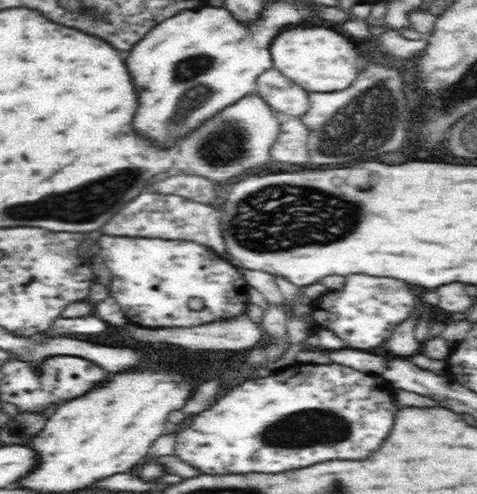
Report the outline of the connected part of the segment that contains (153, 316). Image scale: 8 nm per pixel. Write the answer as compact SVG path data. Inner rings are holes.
M100 235L101 252L104 264L112 275L110 295L122 307L124 315L130 322L150 328L167 326L194 326L209 323L212 320L226 320L242 313L248 303L248 289L244 278L236 268L220 260L208 248L196 242L180 242L180 240L138 240L138 237ZM190 298L202 298L203 310L192 310L188 306Z

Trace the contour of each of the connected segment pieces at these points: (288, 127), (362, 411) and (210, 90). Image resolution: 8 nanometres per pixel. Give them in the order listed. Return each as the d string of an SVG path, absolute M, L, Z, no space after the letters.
M287 118L281 124L281 132L277 136L269 154L274 156L276 162L292 162L292 164L304 164L306 158L306 141L309 137L309 129L299 118Z
M294 361L282 367L276 373L247 380L241 385L228 390L210 410L205 410L195 416L192 422L179 432L174 442L174 455L178 456L184 464L198 470L200 475L208 474L210 476L242 475L248 474L248 472L284 472L286 468L304 468L304 466L324 462L324 460L332 460L332 458L352 458L352 460L354 458L366 458L372 450L380 447L390 427L392 427L396 408L390 402L388 394L390 394L388 384L380 376L360 374L358 370L354 370L350 366L340 366L340 364L302 364L302 362Z
M272 2L266 8L266 12L262 10L259 18L247 26L237 22L225 7L218 9L208 5L182 10L180 14L157 24L150 33L146 34L146 38L142 38L126 52L126 60L124 60L138 104L132 114L132 124L130 124L132 132L158 150L174 148L178 140L190 134L190 130L196 130L198 126L202 126L202 122L214 118L224 108L245 98L248 92L252 93L252 86L256 86L256 78L266 69L274 68L270 53L278 30L284 30L286 26L302 24L312 18L314 16L306 10L294 10L294 6L290 4Z

